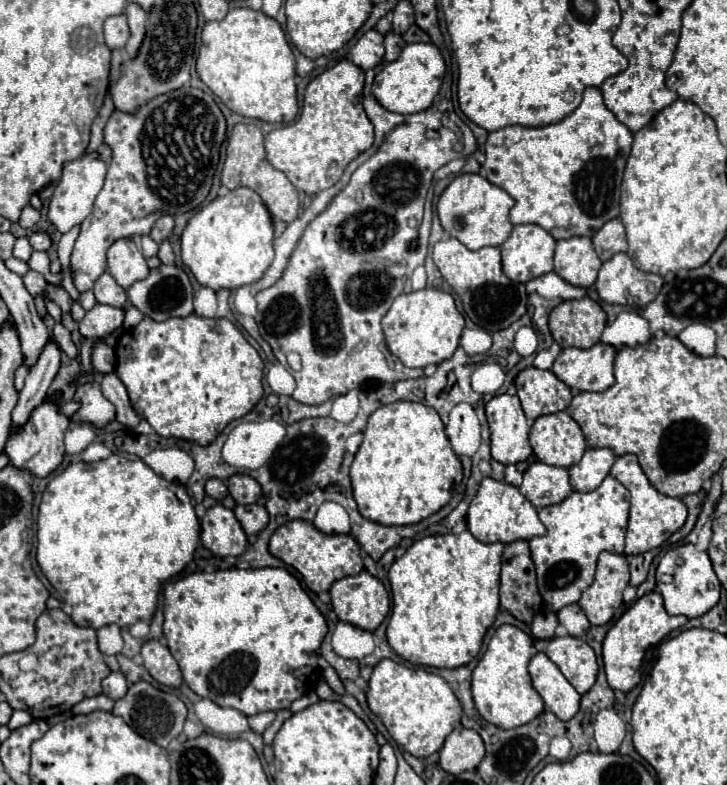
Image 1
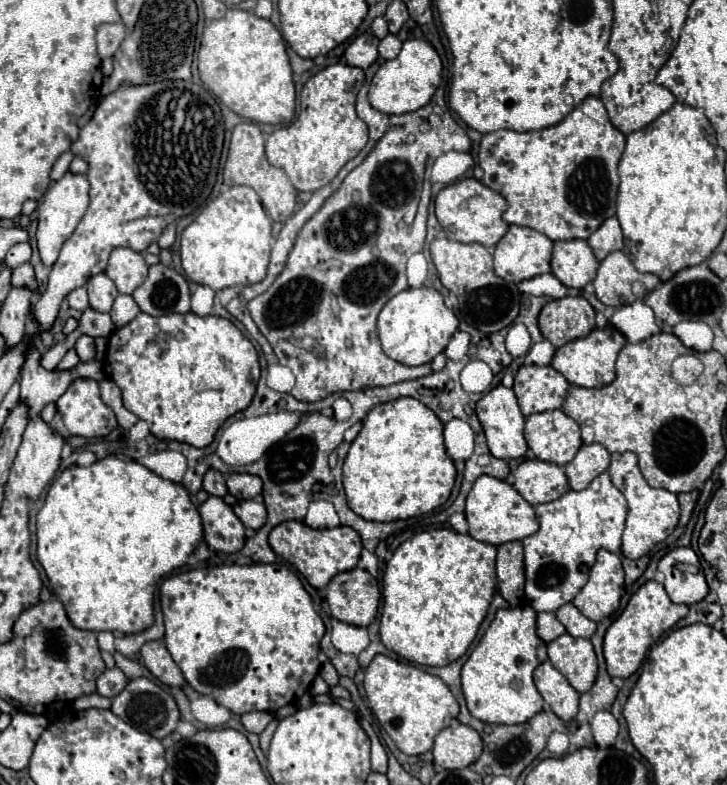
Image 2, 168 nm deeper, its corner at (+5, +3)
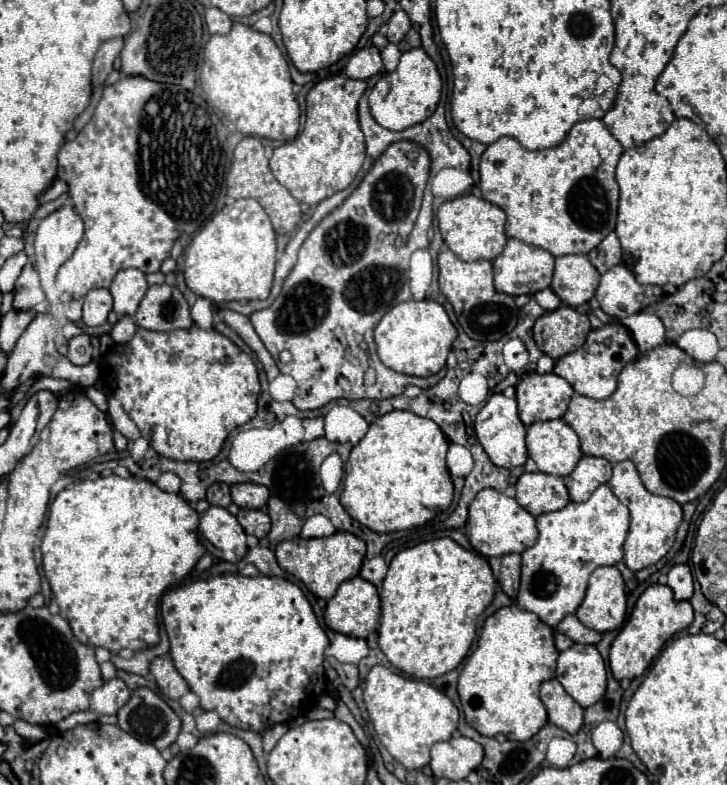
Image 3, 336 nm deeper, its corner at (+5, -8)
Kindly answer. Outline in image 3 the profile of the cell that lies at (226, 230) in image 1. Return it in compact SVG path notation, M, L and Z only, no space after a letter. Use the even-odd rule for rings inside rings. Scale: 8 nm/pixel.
M238 199L222 207L204 229L188 243L184 253L183 276L198 297L222 301L266 299L272 289L276 263L276 233L256 199Z

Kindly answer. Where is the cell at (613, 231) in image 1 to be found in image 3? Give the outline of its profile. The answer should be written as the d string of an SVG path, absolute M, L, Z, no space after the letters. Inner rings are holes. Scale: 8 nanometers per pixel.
M610 233L598 247L594 247L594 249L588 253L588 259L590 259L590 263L598 269L600 279L602 279L602 275L604 275L610 267L614 267L614 265L618 265L618 263L622 261L622 251L620 251L620 241L618 241L618 237L616 237L614 233Z

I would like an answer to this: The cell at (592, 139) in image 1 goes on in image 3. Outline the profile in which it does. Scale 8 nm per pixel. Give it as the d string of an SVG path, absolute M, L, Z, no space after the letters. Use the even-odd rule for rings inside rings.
M600 119L580 121L572 127L566 141L544 151L528 151L516 139L502 137L488 145L480 161L480 189L486 201L498 205L508 215L506 235L528 245L542 247L554 257L570 253L590 253L616 227L618 183L614 179L622 145L610 135Z

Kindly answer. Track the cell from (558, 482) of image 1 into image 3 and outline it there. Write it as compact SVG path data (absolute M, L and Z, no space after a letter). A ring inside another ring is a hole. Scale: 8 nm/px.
M539 470L522 473L516 489L516 501L534 517L564 509L570 503L564 479L556 475L546 475Z

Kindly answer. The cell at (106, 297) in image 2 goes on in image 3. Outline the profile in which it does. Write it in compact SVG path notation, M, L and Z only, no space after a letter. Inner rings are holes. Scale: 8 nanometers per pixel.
M92 289L84 297L82 321L86 325L102 325L106 323L108 313L112 311L112 295L108 289Z

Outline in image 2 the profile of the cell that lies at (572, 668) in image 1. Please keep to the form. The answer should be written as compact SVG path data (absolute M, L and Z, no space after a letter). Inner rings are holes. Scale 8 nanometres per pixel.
M562 634L548 642L548 660L580 694L592 688L598 672L598 662L590 640Z

